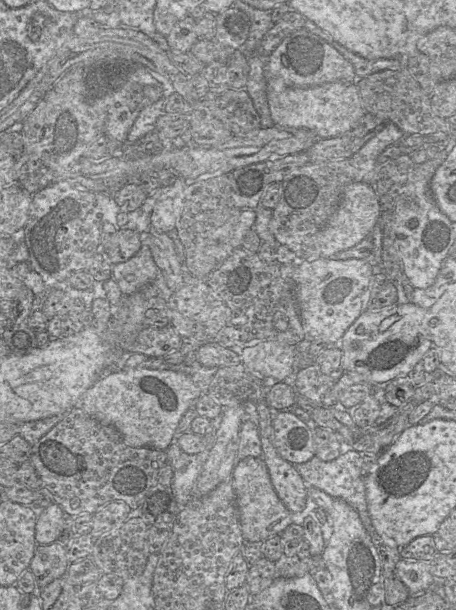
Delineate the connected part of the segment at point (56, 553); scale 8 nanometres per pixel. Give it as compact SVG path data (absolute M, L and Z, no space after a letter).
M56 541L48 545L38 545L30 562L29 570L36 580L36 592L52 581L64 577L69 566L65 546Z

